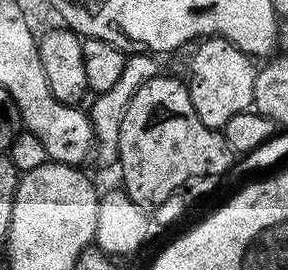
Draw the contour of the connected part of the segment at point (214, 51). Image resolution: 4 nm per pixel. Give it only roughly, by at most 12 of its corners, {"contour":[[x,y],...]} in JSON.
{"contour":[[223,36],[198,41],[192,106],[219,130],[253,106],[255,66]]}

